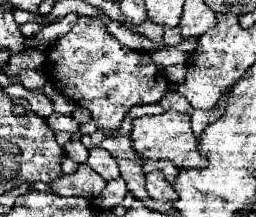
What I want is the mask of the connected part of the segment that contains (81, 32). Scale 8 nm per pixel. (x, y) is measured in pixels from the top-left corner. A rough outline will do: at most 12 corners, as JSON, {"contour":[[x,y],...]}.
{"contour":[[80,16],[47,76],[101,132],[155,104],[163,72]]}

